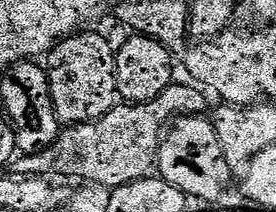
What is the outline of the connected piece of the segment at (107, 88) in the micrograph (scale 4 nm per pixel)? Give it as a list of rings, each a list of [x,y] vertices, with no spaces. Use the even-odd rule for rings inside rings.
[[[84,33],[66,36],[46,55],[46,71],[54,108],[64,124],[97,122],[118,105],[116,50],[102,35]]]

